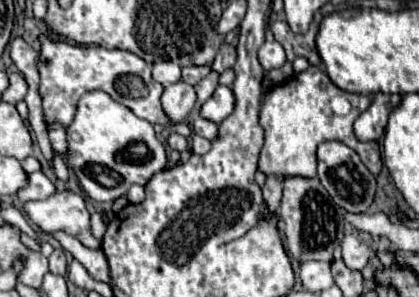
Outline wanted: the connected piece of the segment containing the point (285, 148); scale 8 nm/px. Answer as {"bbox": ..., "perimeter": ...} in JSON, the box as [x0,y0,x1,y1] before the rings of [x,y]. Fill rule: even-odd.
{"bbox":[259,66,383,178],"perimeter":[[[309,66],[307,70],[295,74],[289,82],[273,86],[269,92],[265,92],[263,106],[259,112],[259,122],[265,130],[265,144],[263,144],[263,150],[259,156],[259,170],[263,170],[265,174],[271,174],[271,170],[275,170],[275,174],[279,174],[281,178],[287,178],[287,174],[315,178],[317,146],[325,140],[337,140],[337,142],[351,146],[359,154],[361,162],[373,174],[379,174],[381,166],[383,166],[383,160],[379,164],[379,144],[377,142],[359,142],[353,134],[353,122],[357,120],[357,116],[361,112],[365,112],[371,106],[373,98],[375,98],[373,94],[343,92],[317,66]],[[337,94],[345,96],[351,102],[351,112],[347,116],[335,116],[331,112],[329,100]]]}

